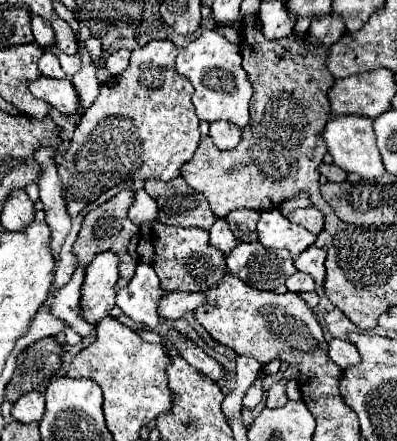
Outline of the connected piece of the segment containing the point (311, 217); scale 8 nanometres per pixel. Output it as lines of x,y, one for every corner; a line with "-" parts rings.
306,207
306,209
294,209
286,215
286,219
290,223
296,223
296,225
302,225
306,231
318,235
322,231
322,221
324,221
324,215
314,209
314,207

